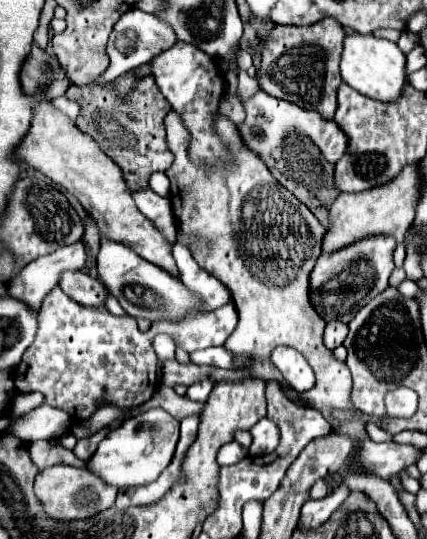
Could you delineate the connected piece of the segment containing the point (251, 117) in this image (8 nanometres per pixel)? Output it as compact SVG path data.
M262 90L256 92L252 100L246 100L244 106L246 106L246 122L242 122L238 130L246 146L262 158L270 156L274 148L282 146L282 140L286 138L288 132L304 132L308 138L314 140L314 144L322 150L326 160L332 164L336 164L342 158L342 154L346 154L348 142L346 142L346 134L342 134L342 128L334 120L322 118L322 114L318 114L316 110L302 110L300 106L294 106L286 100L279 100Z

